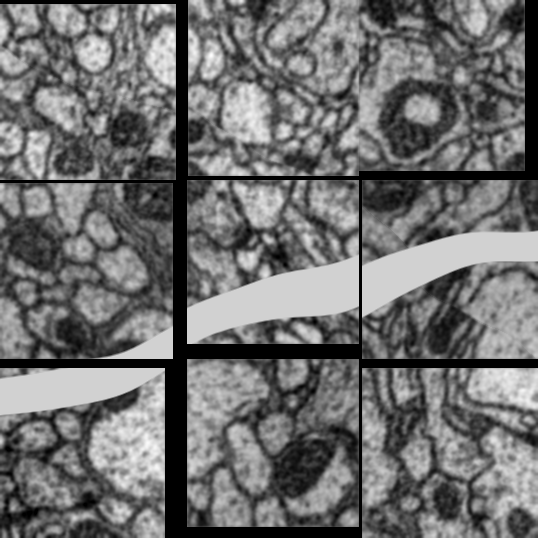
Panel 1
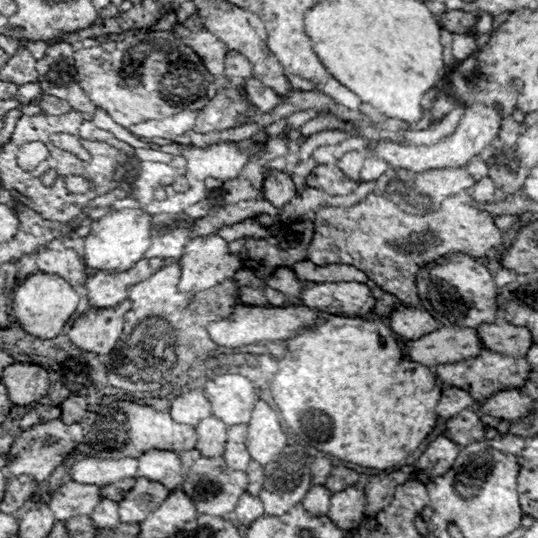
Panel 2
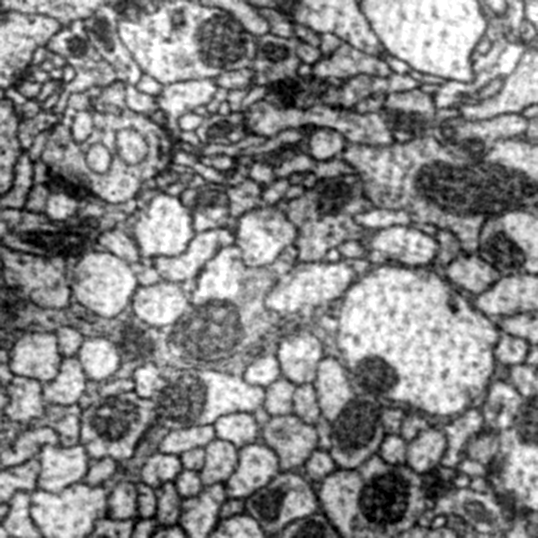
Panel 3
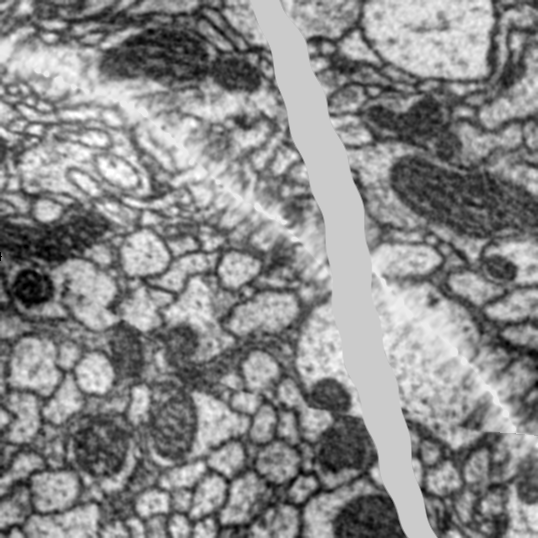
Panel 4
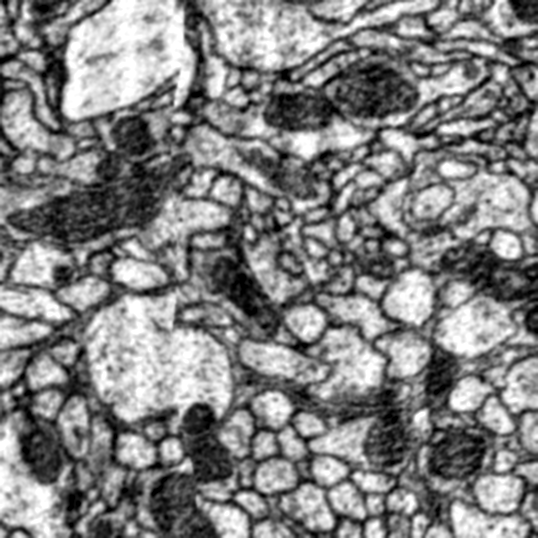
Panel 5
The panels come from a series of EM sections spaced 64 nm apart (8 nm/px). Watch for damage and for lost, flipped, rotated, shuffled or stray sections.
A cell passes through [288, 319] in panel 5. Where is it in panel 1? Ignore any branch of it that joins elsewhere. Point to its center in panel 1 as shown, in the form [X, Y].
[260, 205]

